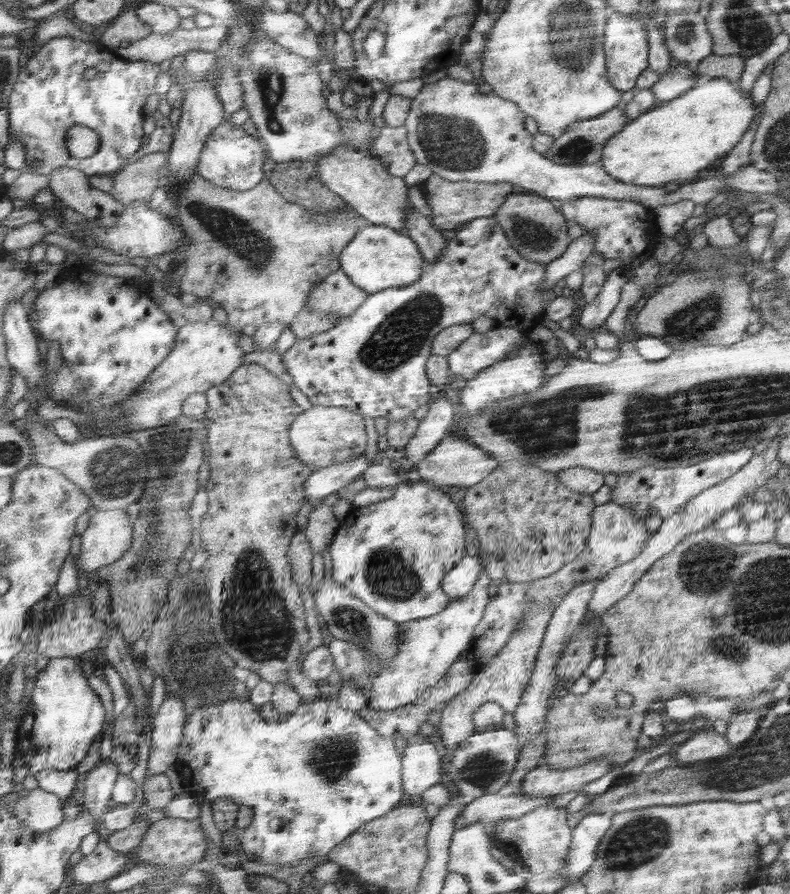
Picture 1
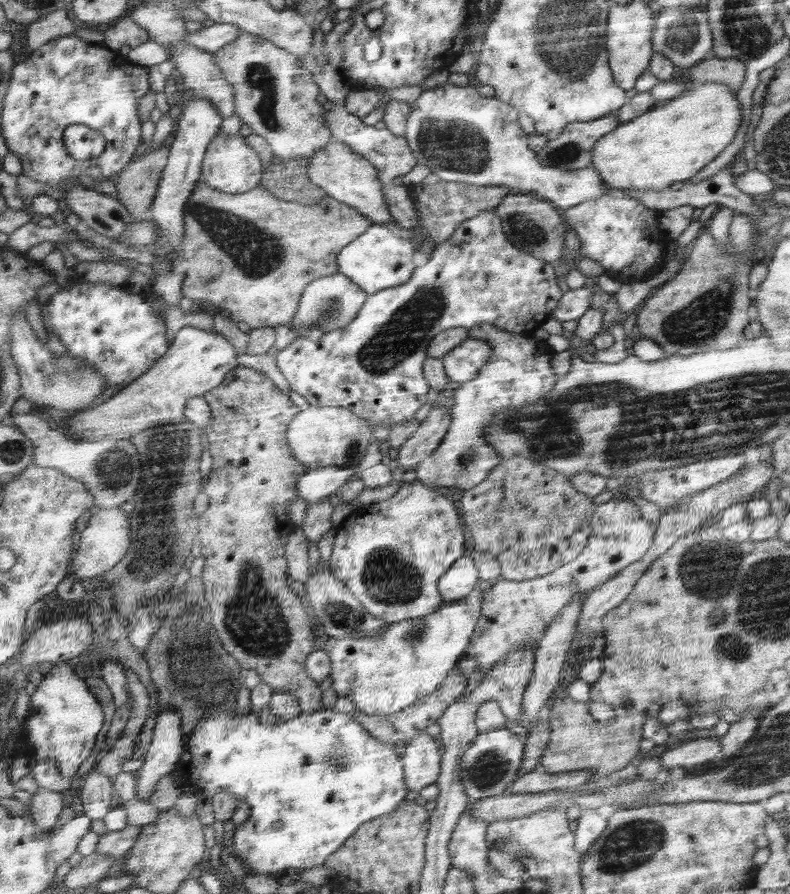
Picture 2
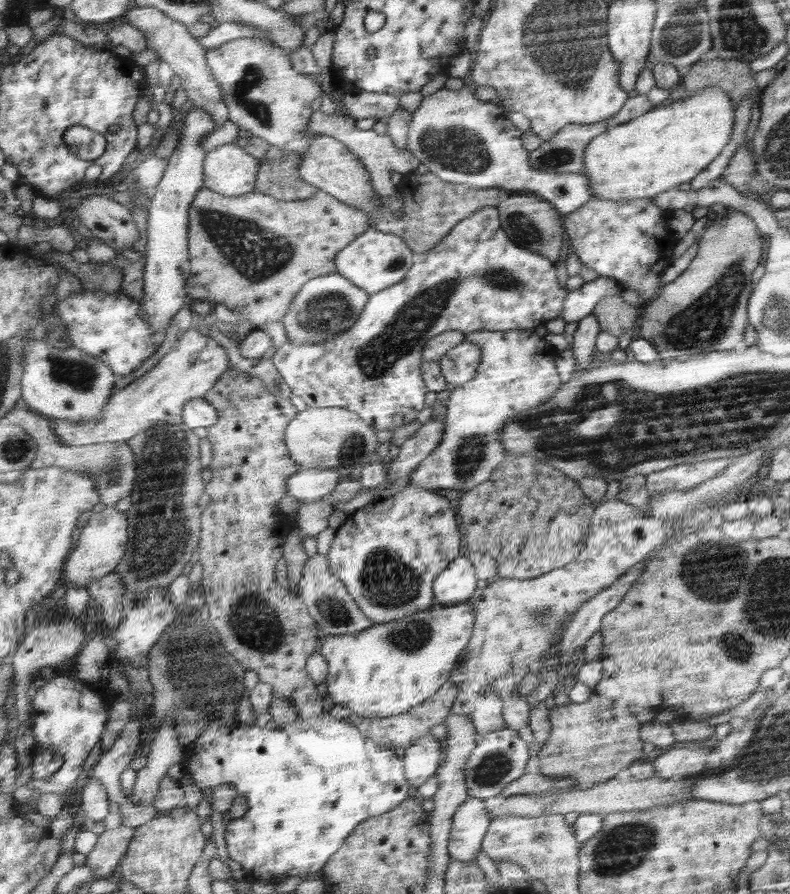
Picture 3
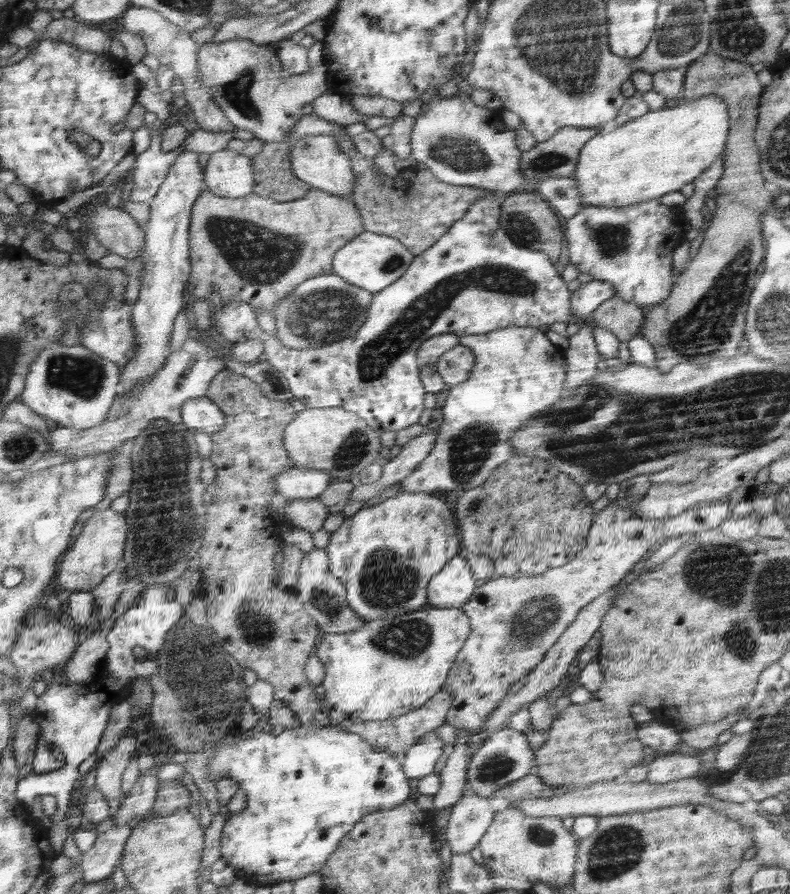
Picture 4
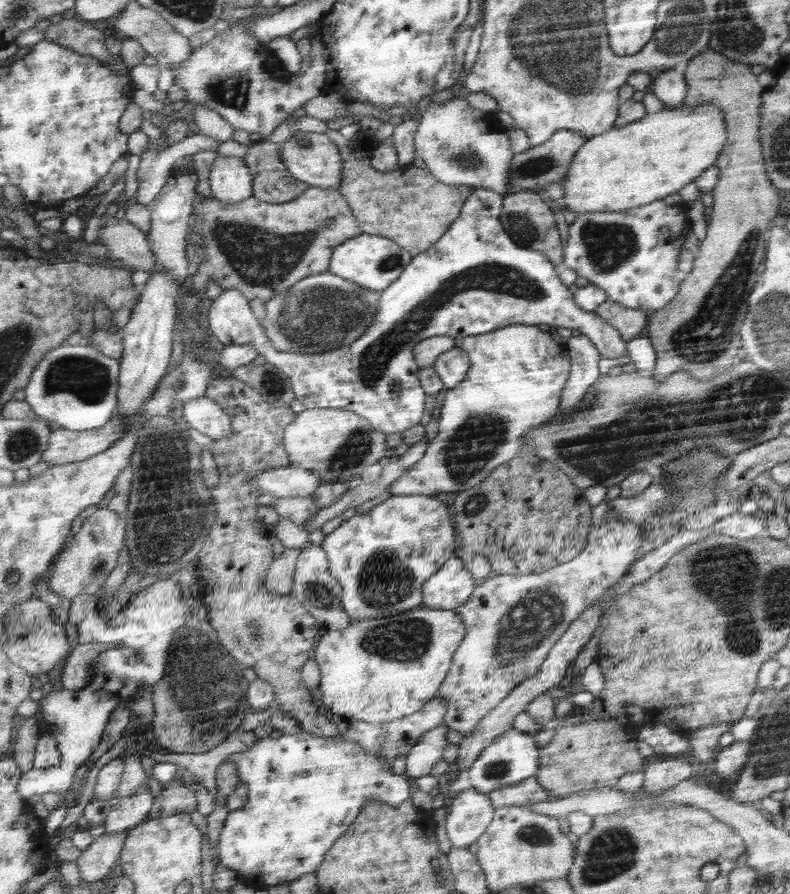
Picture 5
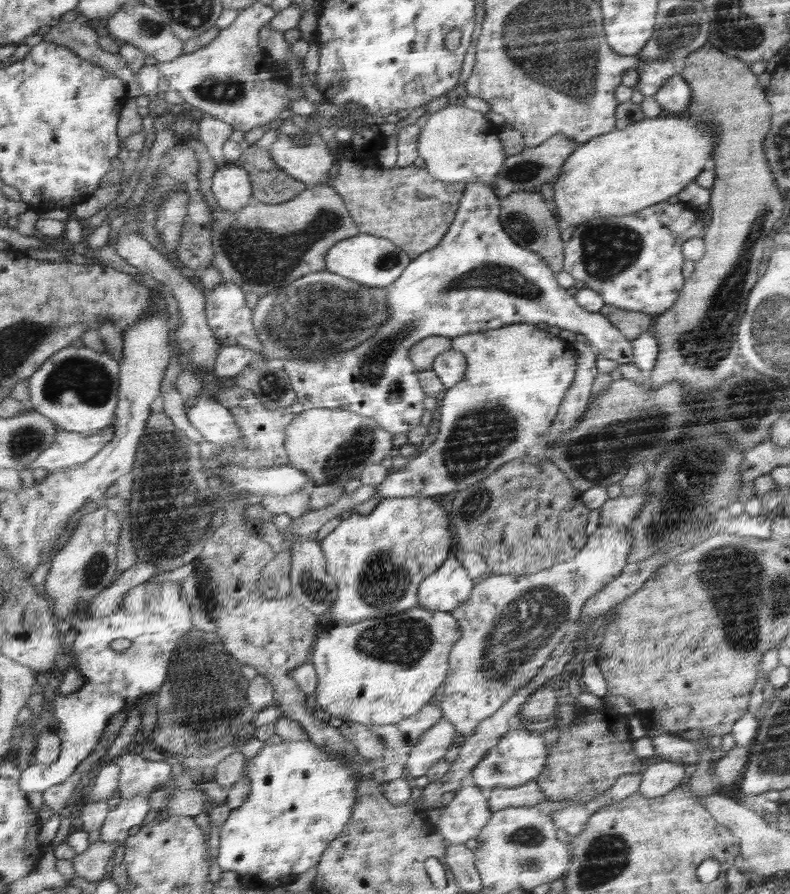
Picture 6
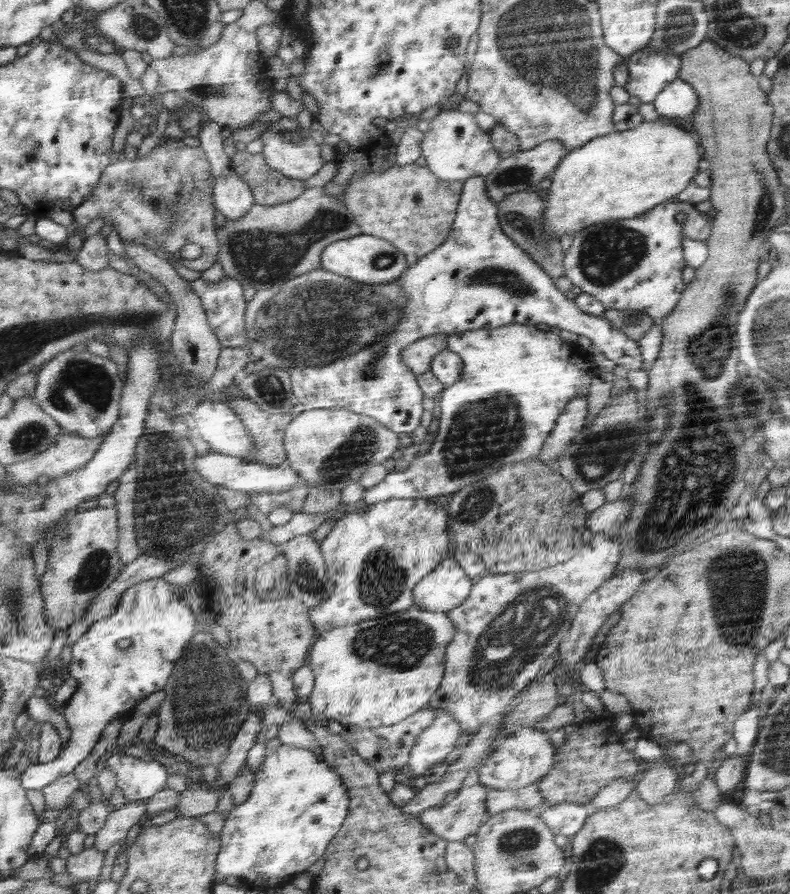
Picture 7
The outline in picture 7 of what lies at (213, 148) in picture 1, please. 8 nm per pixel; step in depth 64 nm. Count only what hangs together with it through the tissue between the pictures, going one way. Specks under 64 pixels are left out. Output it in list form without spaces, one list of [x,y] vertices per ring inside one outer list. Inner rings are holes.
[[[233,170],[228,176],[216,177],[215,200],[220,213],[229,220],[238,220],[255,206],[254,192]]]

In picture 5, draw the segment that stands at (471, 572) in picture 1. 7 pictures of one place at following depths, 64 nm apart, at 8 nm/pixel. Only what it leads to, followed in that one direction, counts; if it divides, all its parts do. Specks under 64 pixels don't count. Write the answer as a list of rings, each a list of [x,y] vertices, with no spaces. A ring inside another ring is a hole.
[[[450,558],[448,566],[424,586],[424,605],[432,609],[455,610],[476,588],[475,581],[460,558]]]

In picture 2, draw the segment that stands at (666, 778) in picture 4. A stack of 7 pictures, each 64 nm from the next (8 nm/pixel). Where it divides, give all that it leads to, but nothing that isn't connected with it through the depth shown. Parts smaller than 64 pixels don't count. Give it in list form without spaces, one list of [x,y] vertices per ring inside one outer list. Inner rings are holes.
[[[703,735],[692,738],[660,755],[663,772],[672,772],[676,768],[682,772],[694,772],[698,763],[712,760],[718,752],[721,752],[720,737]]]

